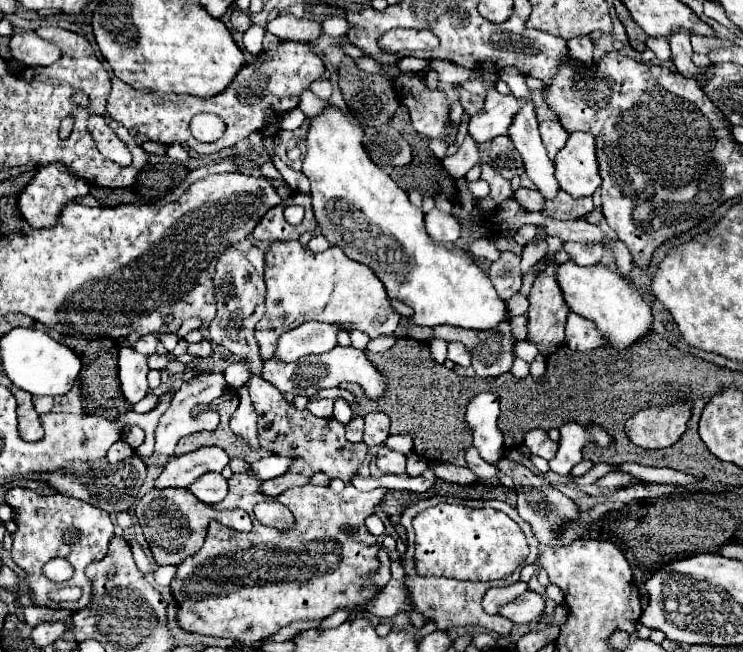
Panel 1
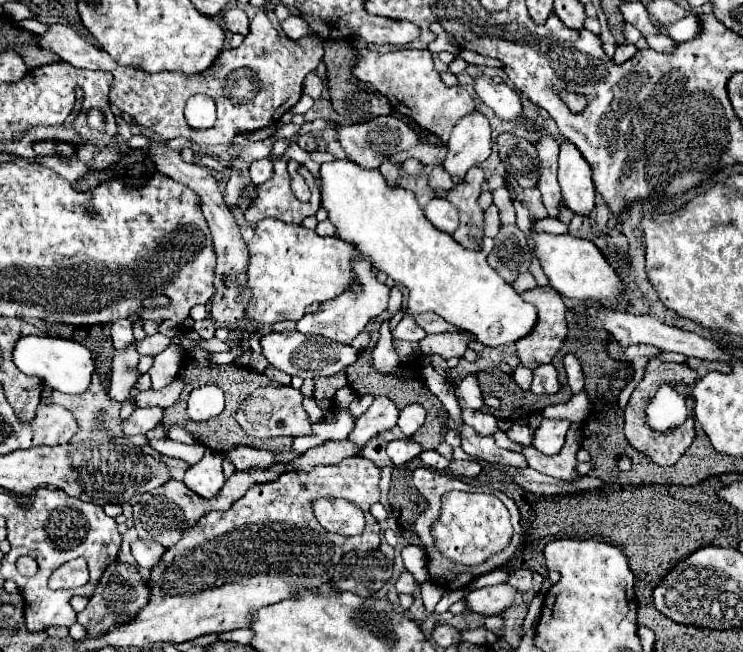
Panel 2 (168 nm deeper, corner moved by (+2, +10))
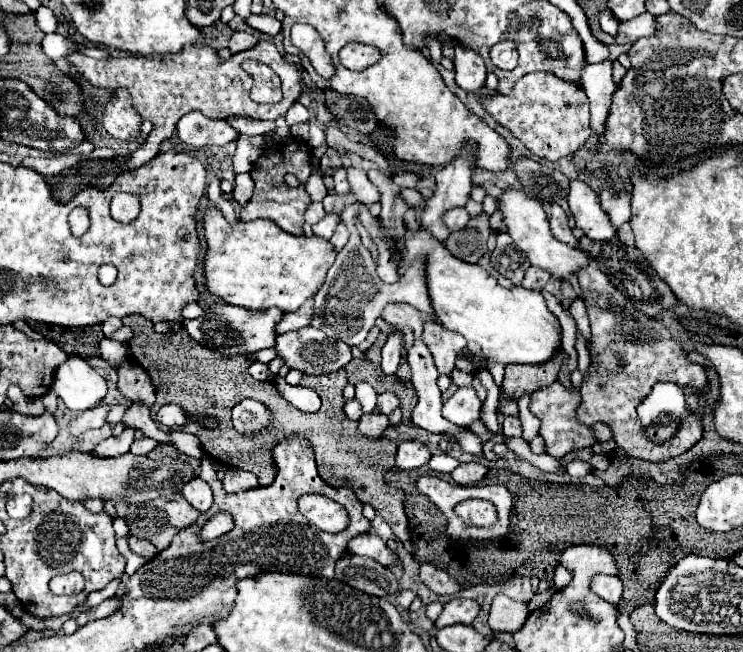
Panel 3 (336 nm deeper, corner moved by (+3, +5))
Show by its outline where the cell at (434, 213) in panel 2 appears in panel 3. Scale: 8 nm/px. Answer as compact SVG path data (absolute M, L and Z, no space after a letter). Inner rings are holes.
M450 209L448 213L444 213L444 221L446 221L450 231L460 231L468 225L470 215L466 209Z

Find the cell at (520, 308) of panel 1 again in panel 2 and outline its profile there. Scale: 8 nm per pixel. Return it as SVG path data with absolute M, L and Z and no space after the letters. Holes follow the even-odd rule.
M529 272L519 274L517 280L513 282L513 288L517 290L517 294L523 294L525 290L531 290L531 288L535 288L535 286L537 286L537 282L535 282L535 278L533 278Z

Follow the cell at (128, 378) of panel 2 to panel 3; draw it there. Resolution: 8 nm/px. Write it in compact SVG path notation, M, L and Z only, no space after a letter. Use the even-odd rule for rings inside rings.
M98 405L98 407L94 407L94 409L90 409L90 411L84 411L82 415L78 415L78 417L74 417L72 421L70 421L70 425L68 425L68 433L70 433L70 437L80 437L84 431L88 431L88 429L98 429L98 427L102 427L104 423L106 423L106 413L108 413L108 405Z

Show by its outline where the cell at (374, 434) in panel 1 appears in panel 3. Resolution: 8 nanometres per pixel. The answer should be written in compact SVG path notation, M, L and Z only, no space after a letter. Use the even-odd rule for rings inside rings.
M384 391L384 393L380 393L378 395L378 405L376 405L376 409L380 409L380 413L390 413L392 409L396 409L398 407L398 397L396 397L396 393L392 393L392 391Z

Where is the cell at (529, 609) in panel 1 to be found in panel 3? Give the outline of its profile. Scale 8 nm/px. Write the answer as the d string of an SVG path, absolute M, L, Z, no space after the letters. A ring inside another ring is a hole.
M452 599L444 603L444 609L440 613L440 617L434 621L436 629L442 629L446 625L454 625L454 623L464 623L464 625L472 625L472 621L476 619L480 611L480 605L472 599Z

